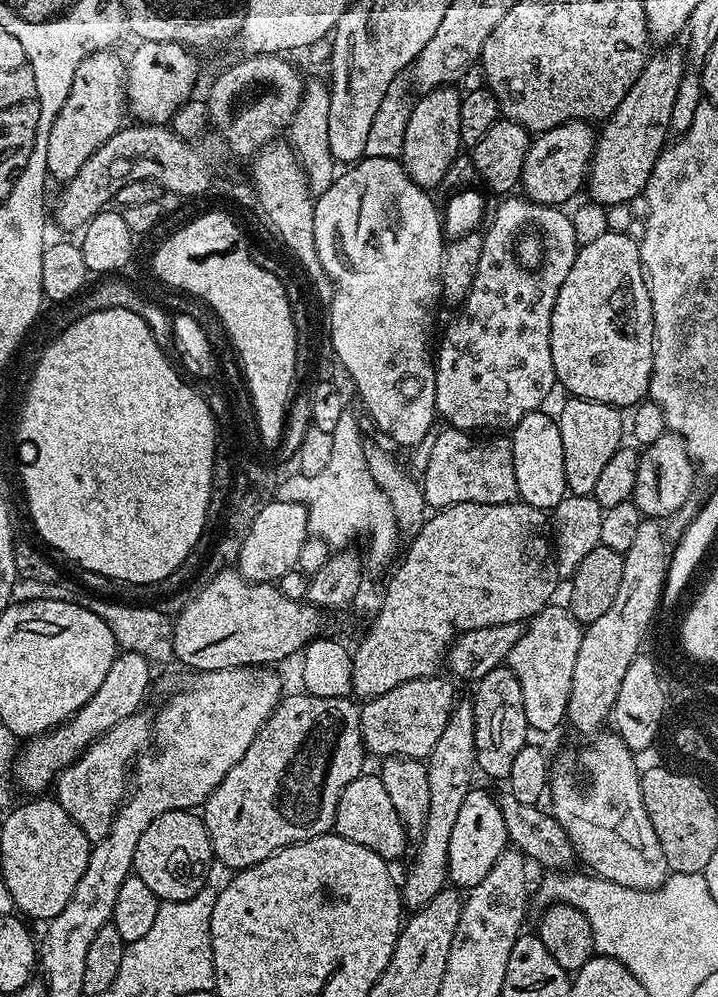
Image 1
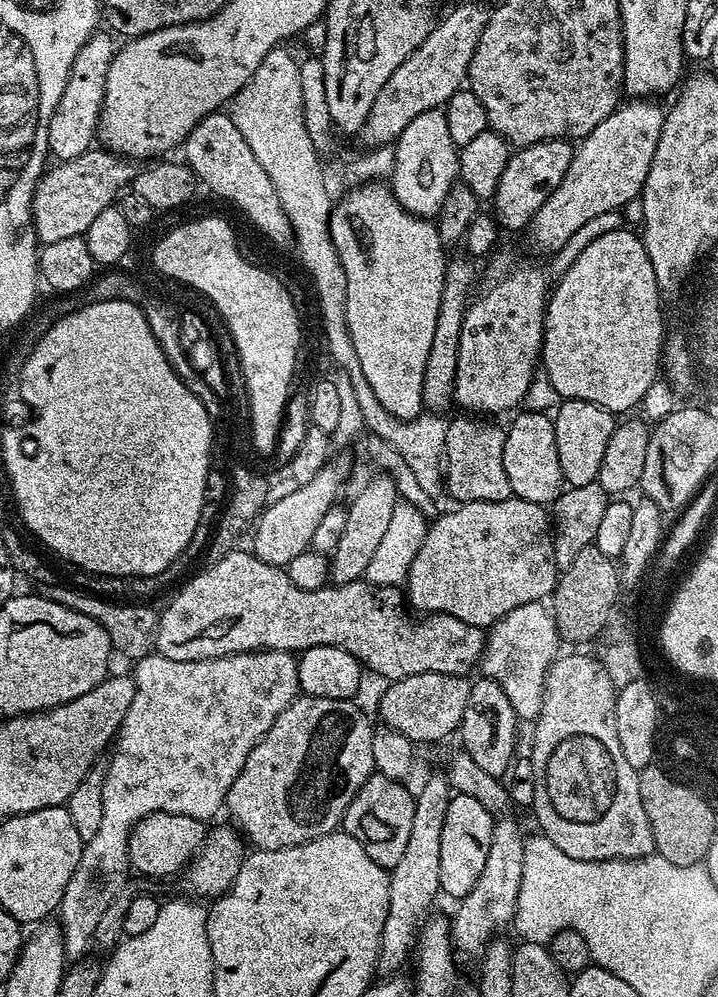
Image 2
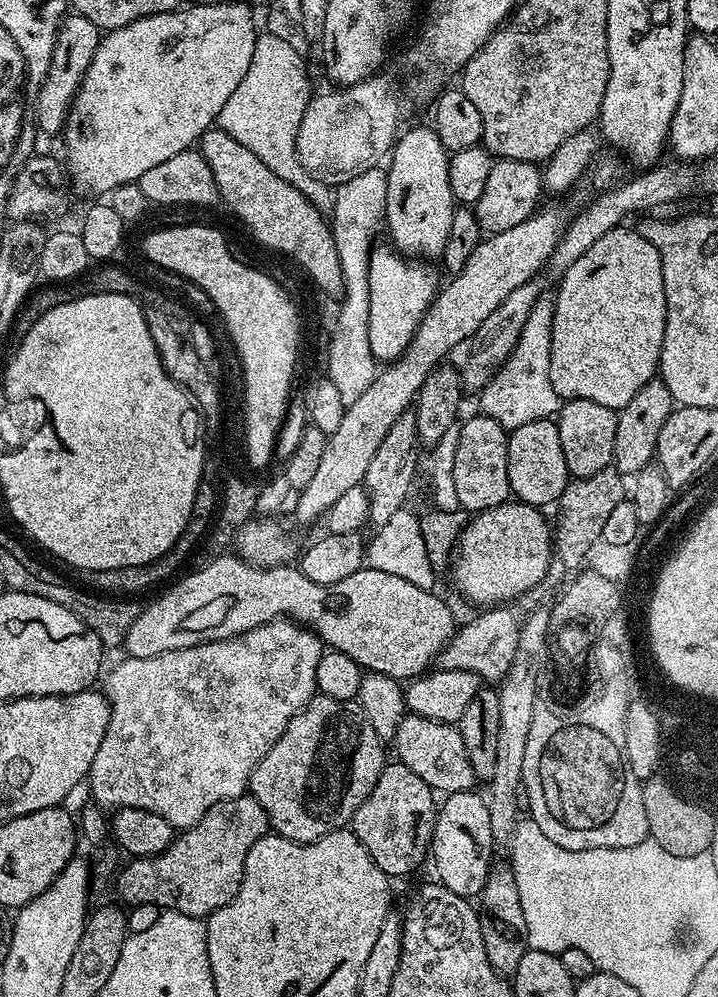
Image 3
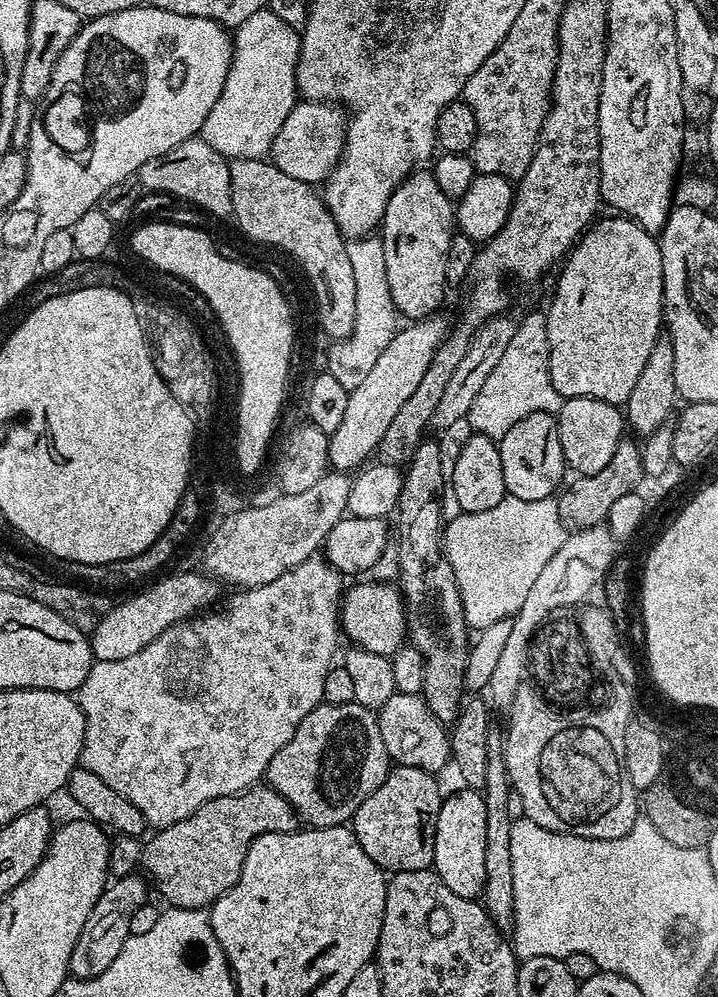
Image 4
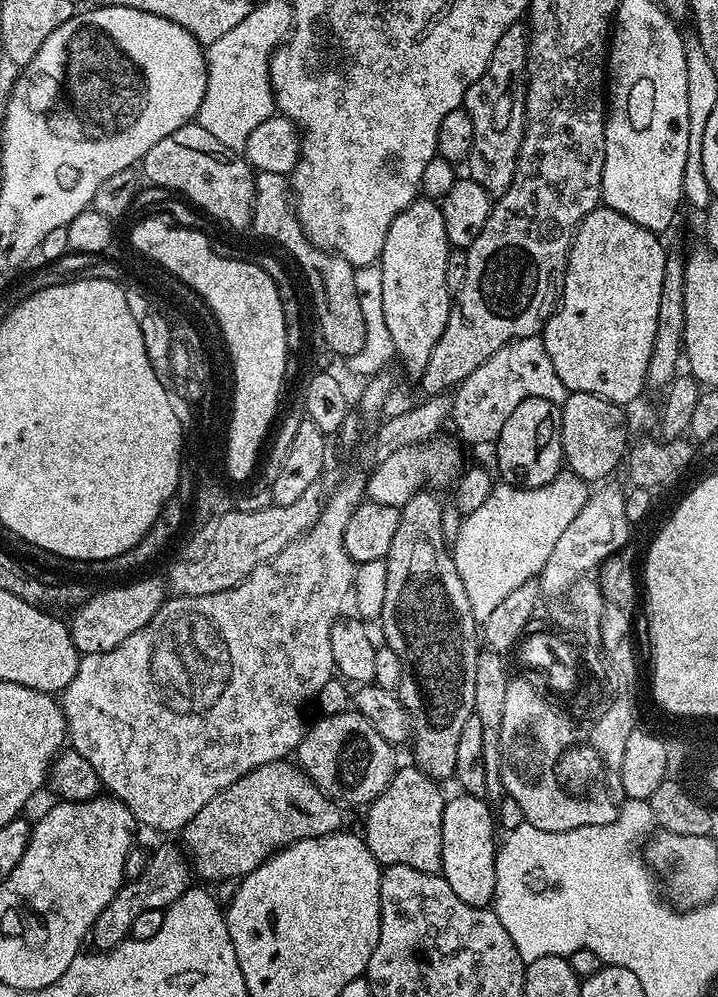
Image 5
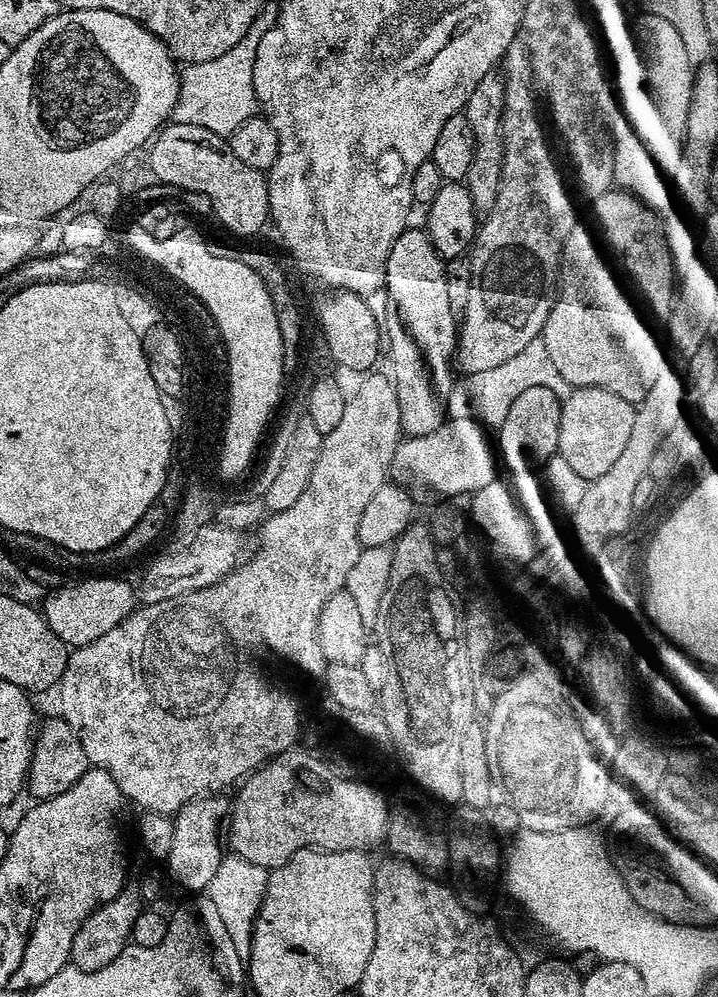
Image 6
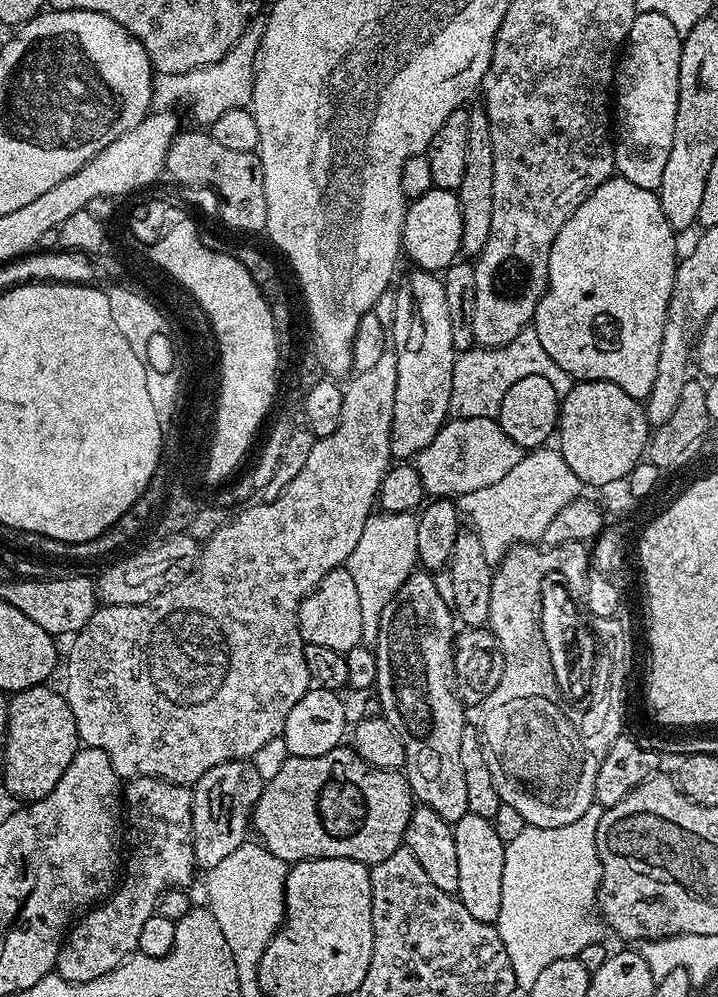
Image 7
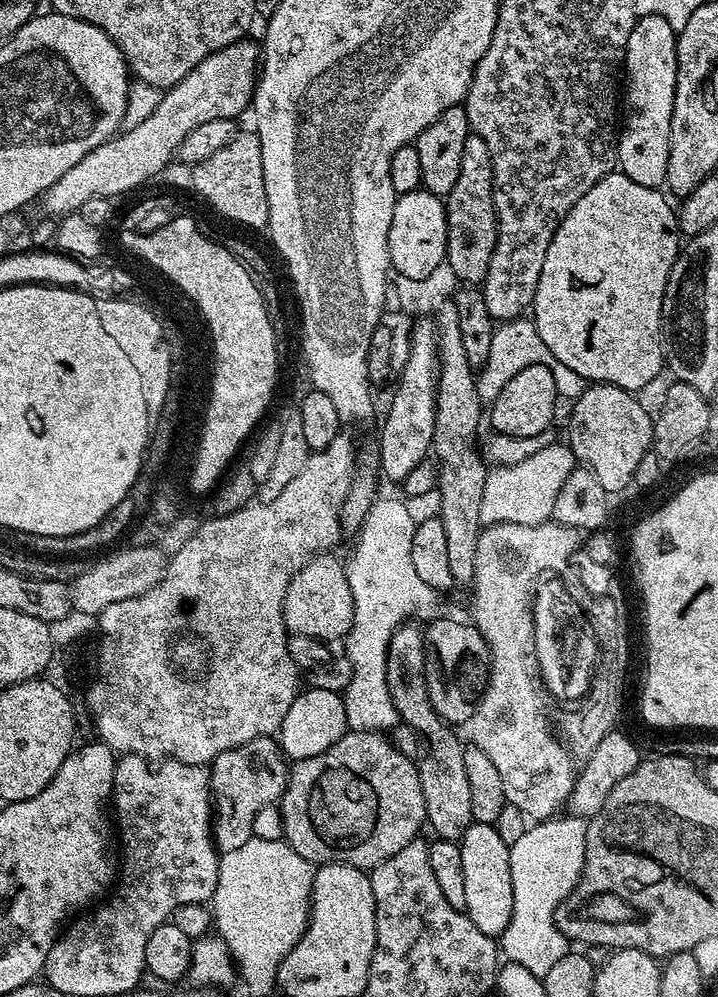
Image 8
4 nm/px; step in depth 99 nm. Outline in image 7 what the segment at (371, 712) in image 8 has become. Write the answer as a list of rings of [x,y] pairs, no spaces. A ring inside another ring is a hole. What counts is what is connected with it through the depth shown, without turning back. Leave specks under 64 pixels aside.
[[[377,511],[375,514],[368,517],[366,526],[362,526],[362,538],[358,538],[358,546],[354,546],[354,550],[350,554],[346,565],[350,578],[354,578],[354,586],[358,589],[358,598],[362,598],[362,630],[364,631],[364,640],[368,642],[375,641],[378,634],[378,626],[380,625],[380,615],[386,606],[386,602],[390,602],[390,598],[394,598],[394,594],[406,582],[406,578],[410,578],[410,574],[417,567],[418,561],[418,526],[416,525],[417,517],[410,512],[382,512]]]

